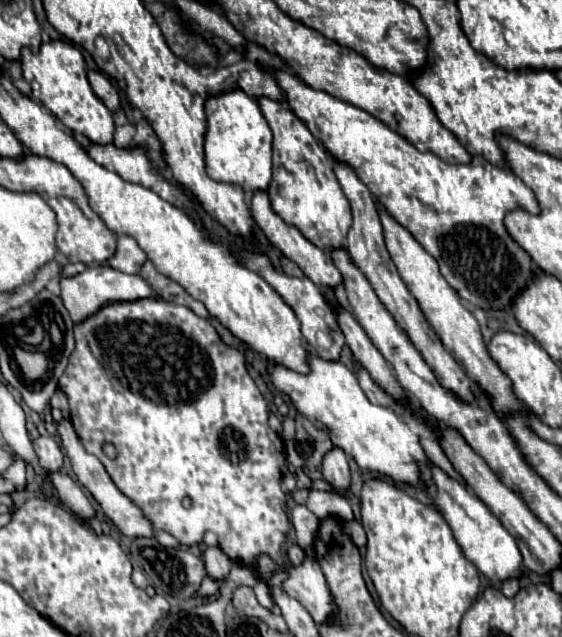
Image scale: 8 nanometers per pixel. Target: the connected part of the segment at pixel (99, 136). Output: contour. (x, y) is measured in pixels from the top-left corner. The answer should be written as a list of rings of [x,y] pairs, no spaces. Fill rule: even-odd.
[[[46,41],[42,43],[38,53],[32,53],[28,47],[24,47],[20,63],[22,63],[24,79],[32,87],[34,101],[38,101],[48,111],[52,111],[56,119],[64,123],[68,129],[88,137],[92,143],[100,143],[100,145],[112,143],[114,117],[92,91],[86,75],[86,61],[78,47],[66,41]]]

